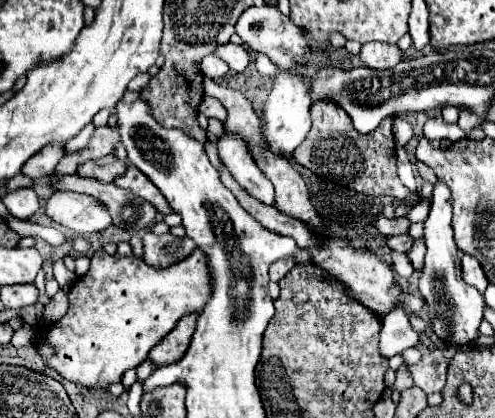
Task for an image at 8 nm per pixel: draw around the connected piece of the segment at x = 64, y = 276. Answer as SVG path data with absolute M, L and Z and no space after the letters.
M56 260L56 262L54 262L54 278L56 278L56 282L60 284L60 288L62 288L64 292L68 292L68 290L72 288L72 284L76 282L76 274L70 272L70 270L64 266L62 260Z

